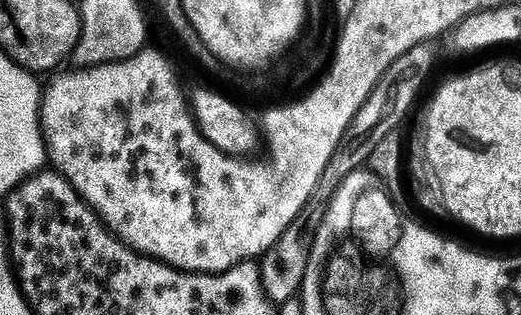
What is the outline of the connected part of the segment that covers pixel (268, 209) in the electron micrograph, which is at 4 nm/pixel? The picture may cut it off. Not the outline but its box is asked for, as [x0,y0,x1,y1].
[40,49,309,274]

